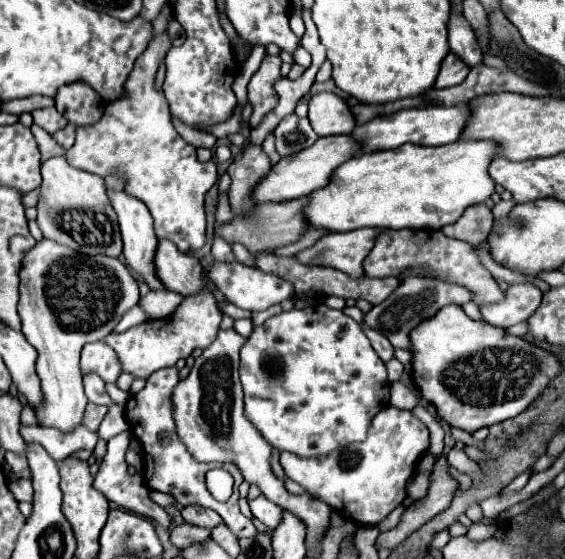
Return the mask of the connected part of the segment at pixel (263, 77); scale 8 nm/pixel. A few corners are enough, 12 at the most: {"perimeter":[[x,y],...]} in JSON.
{"perimeter":[[266,54],[248,82],[250,128],[278,102],[280,56]]}

